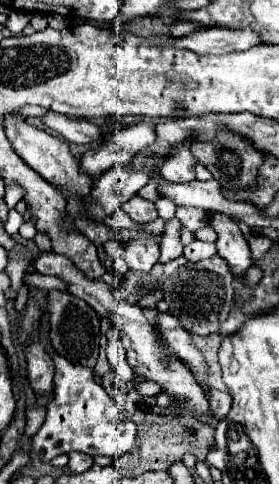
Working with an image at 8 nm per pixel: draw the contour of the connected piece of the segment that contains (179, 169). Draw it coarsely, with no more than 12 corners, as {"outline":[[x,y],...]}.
{"outline":[[176,145],[160,159],[166,181],[196,179],[196,159],[188,145]]}

